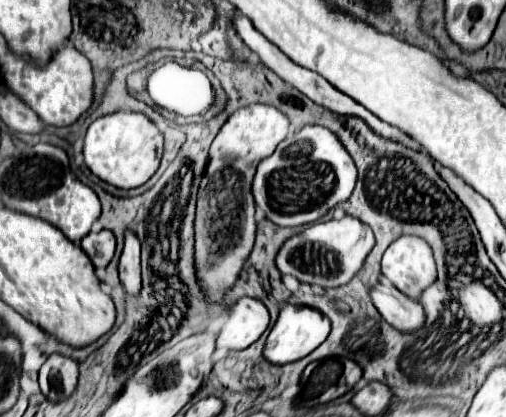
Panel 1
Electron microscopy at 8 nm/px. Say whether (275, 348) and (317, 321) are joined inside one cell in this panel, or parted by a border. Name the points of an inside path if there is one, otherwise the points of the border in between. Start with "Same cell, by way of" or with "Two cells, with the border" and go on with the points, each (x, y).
Same cell, by way of (293, 327)

